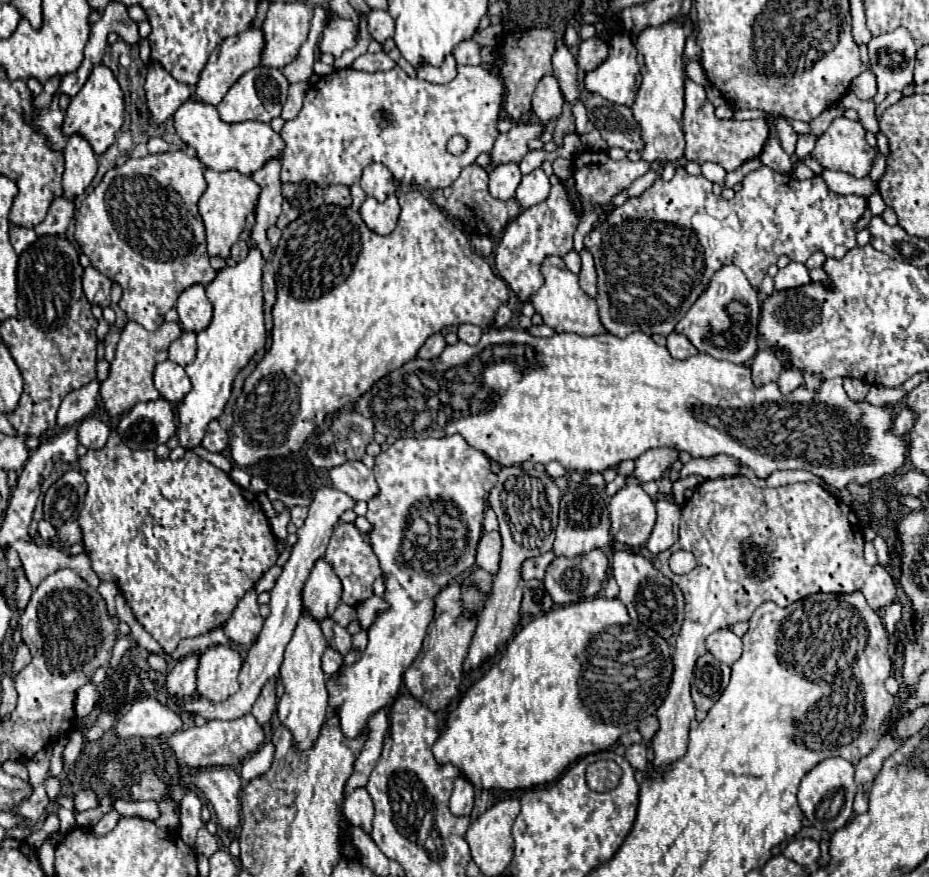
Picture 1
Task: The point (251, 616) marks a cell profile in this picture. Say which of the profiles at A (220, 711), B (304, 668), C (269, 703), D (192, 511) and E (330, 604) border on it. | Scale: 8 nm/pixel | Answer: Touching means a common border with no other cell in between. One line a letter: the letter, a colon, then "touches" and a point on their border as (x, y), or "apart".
A: touches (259, 634)
B: apart
C: apart
D: touches (235, 607)
E: apart

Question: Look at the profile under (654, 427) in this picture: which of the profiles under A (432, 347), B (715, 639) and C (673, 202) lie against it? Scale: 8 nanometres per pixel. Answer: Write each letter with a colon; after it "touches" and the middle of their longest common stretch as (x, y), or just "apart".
A: touches (436, 357)
B: apart
C: touches (629, 334)

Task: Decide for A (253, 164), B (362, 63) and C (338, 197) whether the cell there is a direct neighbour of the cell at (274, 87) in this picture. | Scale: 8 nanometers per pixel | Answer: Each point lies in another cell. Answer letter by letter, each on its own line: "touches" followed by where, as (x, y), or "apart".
A: touches (240, 121)
B: apart
C: apart

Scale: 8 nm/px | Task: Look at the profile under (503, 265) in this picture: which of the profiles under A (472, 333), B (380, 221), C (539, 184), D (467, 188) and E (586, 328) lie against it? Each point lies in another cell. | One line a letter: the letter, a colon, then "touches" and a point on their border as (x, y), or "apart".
A: apart
B: apart
C: touches (539, 202)
D: touches (508, 223)
E: touches (541, 272)

